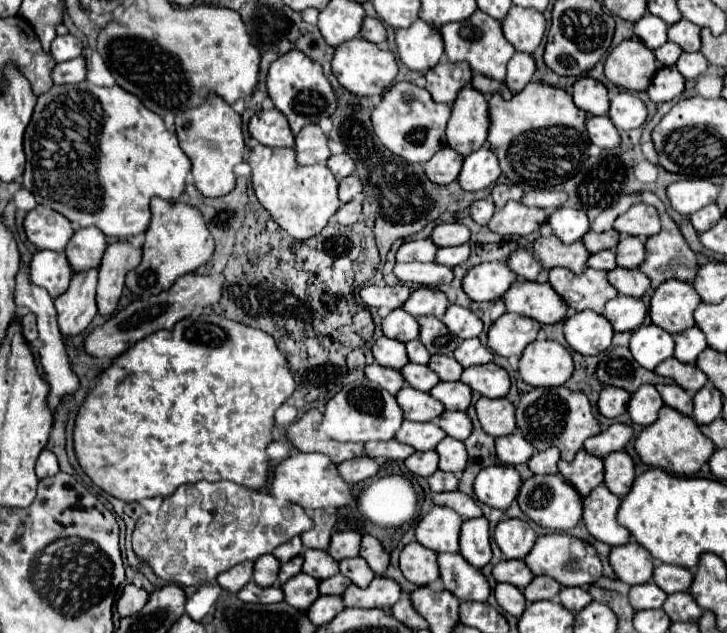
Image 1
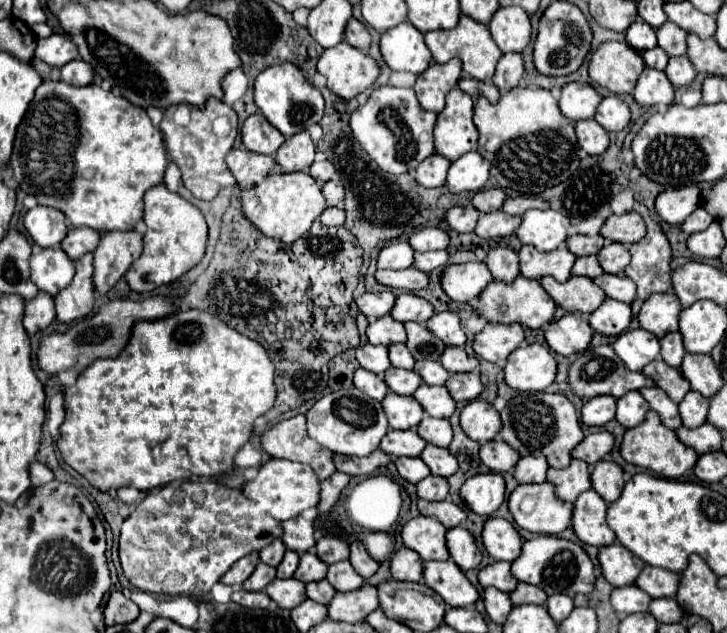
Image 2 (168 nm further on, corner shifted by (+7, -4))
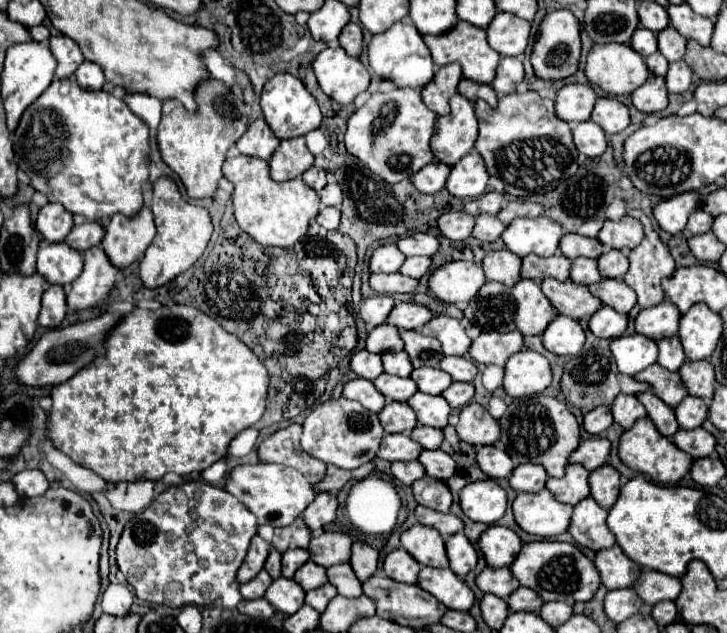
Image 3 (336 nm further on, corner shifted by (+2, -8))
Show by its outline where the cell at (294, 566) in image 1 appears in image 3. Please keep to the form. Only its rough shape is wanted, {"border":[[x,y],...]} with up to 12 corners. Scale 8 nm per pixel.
{"border":[[307,549],[283,553],[283,577],[291,579],[309,559]]}

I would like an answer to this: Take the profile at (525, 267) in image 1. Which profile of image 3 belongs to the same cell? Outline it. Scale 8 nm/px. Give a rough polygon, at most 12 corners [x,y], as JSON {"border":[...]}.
{"border":[[509,249],[491,251],[481,263],[487,281],[515,285],[521,259]]}

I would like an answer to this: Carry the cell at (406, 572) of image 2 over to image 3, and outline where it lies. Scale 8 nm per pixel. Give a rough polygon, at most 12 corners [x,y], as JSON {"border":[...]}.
{"border":[[405,549],[383,561],[385,575],[415,583],[419,563]]}

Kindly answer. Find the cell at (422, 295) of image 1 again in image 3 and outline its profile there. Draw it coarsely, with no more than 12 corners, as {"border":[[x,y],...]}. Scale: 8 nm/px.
{"border":[[395,303],[387,323],[421,329],[431,317],[423,305]]}

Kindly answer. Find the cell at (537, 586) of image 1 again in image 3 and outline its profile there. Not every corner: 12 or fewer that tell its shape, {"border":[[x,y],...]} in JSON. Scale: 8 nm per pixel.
{"border":[[533,589],[509,595],[511,611],[539,613],[543,601]]}

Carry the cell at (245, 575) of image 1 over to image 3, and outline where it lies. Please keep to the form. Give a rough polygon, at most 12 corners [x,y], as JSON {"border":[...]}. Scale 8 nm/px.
{"border":[[255,535],[237,571],[239,583],[251,581],[263,569],[269,543]]}

